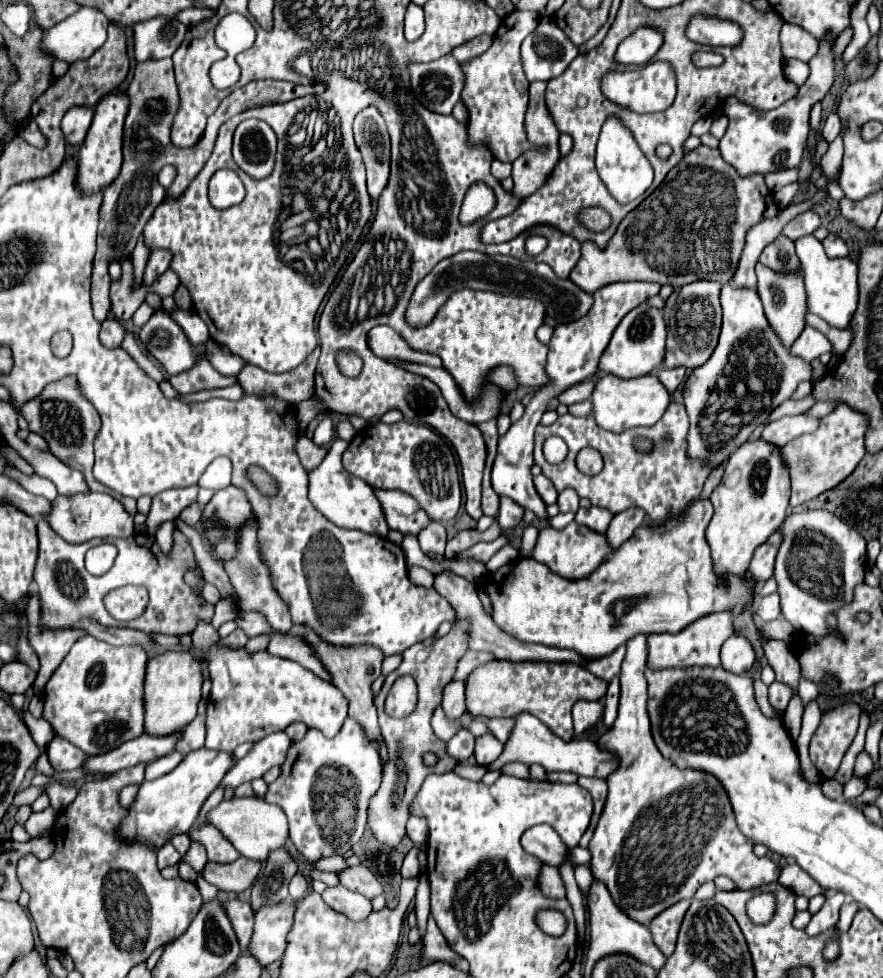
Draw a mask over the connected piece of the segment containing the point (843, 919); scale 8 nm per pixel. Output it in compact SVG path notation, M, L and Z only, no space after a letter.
M846 902L842 908L840 908L840 924L836 926L838 930L844 930L846 932L846 928L850 928L850 922L852 922L852 918L854 918L854 914L858 912L858 904L856 902Z

